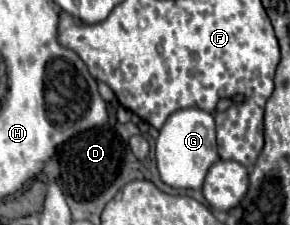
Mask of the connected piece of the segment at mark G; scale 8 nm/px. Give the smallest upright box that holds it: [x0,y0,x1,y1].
[155,108,219,190]

